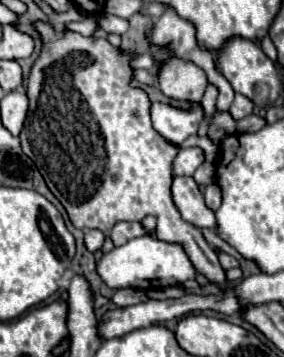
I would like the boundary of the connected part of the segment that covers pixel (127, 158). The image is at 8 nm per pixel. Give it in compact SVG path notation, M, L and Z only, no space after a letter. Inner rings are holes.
M36 22L36 28L42 34L44 50L34 62L28 78L26 94L30 100L30 110L20 132L20 142L24 154L38 166L50 192L66 208L70 222L80 230L96 228L108 234L120 220L140 222L148 214L152 214L156 216L160 228L160 232L156 230L156 236L164 238L164 242L180 242L180 246L188 250L188 258L192 258L192 266L196 266L198 274L204 274L216 286L224 286L228 278L226 270L220 266L218 254L214 252L214 248L210 248L200 228L180 218L180 212L172 202L172 158L176 158L178 146L162 138L152 128L150 100L146 92L130 88L130 54L122 54L118 48L108 44L106 38L82 36L76 32L58 32L44 22ZM62 80L70 80L72 86L62 86Z

